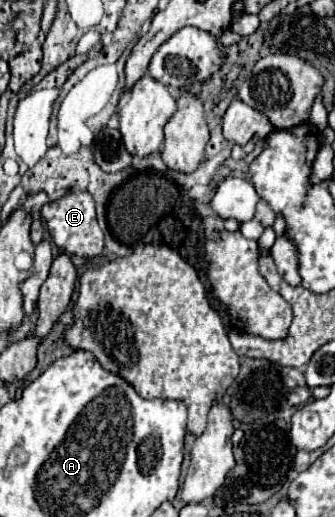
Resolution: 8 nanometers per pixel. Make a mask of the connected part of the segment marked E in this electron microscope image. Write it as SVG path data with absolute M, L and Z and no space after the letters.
M69 191L65 197L43 205L39 217L47 221L47 229L55 247L67 255L79 257L97 257L103 251L103 233L97 225L95 217L95 203L87 191Z

